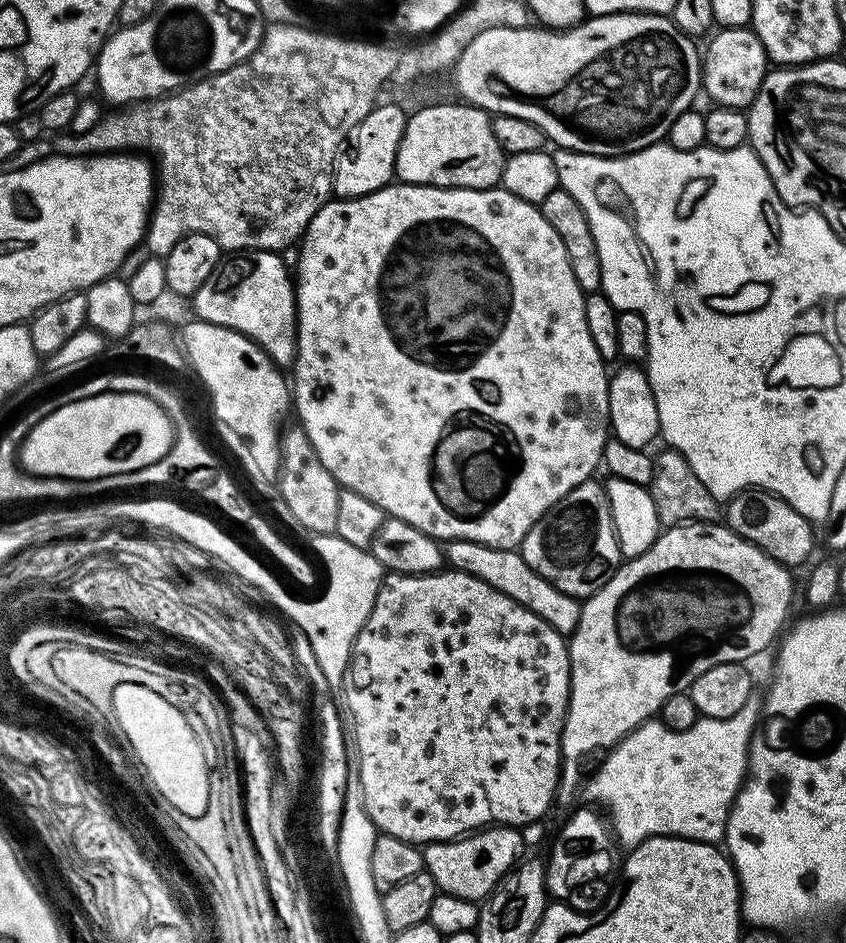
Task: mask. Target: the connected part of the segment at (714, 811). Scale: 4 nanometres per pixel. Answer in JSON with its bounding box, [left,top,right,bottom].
[584,699,761,846]

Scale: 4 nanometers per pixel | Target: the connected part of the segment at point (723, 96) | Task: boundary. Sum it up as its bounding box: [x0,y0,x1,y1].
[702,27,770,110]

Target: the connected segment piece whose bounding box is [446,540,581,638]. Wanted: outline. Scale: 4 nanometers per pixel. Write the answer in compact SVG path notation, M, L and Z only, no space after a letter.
M454 540L447 545L446 560L453 569L477 576L494 590L512 597L524 607L529 608L538 618L542 618L561 636L571 637L580 618L581 605L573 597L560 592L553 584L546 582L520 557L519 551L506 548L491 548L485 544L475 544L469 540Z

